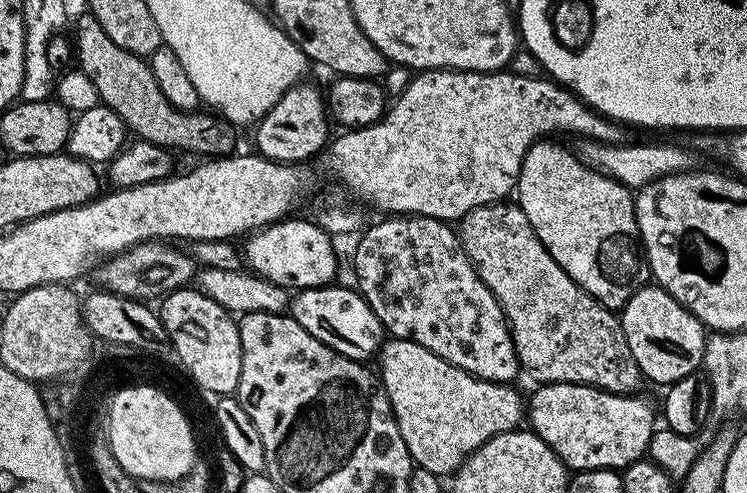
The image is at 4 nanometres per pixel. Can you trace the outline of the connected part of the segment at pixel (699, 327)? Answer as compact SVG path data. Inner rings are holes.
M640 288L626 301L619 317L630 354L645 381L671 386L693 375L703 365L706 329L700 319L686 311L665 288Z

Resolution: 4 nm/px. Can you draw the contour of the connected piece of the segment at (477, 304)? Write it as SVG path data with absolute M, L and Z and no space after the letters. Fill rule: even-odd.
M395 214L371 224L363 229L361 240L356 244L356 257L352 260L356 267L354 284L380 319L385 333L397 340L416 342L478 379L511 385L515 376L521 375L522 369L508 321L494 294L476 272L472 259L464 253L457 229L451 223L429 216Z

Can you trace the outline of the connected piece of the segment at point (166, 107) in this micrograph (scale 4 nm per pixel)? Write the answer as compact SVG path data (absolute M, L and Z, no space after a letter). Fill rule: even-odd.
M89 10L82 11L76 20L76 38L74 37L74 60L78 65L79 71L94 82L94 90L98 90L100 103L114 110L118 118L127 126L129 133L133 137L145 140L151 144L157 144L159 148L173 150L181 148L184 152L197 152L200 158L219 158L221 156L233 155L236 144L237 129L233 125L225 122L219 115L213 114L208 110L197 110L195 112L183 112L174 106L170 106L166 94L162 94L162 89L158 82L154 82L152 65L143 56L135 56L128 50L120 49L117 43L112 42L106 36L105 30L98 24L97 18Z

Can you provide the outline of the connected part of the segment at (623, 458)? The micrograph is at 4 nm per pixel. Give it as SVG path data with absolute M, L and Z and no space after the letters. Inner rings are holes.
M540 384L537 389L532 401L527 401L526 420L532 423L529 424L531 431L540 436L554 454L558 454L565 468L573 473L599 468L623 470L635 460L645 459L654 425L652 408L646 401L639 400L639 395L607 392L589 384Z

